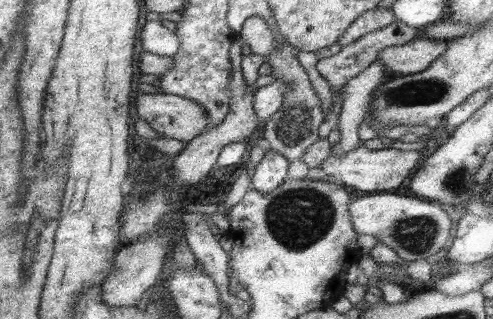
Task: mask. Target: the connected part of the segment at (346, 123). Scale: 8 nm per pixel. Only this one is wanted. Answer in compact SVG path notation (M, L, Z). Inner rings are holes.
M377 59L357 77L348 79L343 86L344 98L338 123L341 140L332 149L338 156L362 145L363 141L359 140L358 128L367 118L370 110L372 97L370 93L387 78L387 67Z

